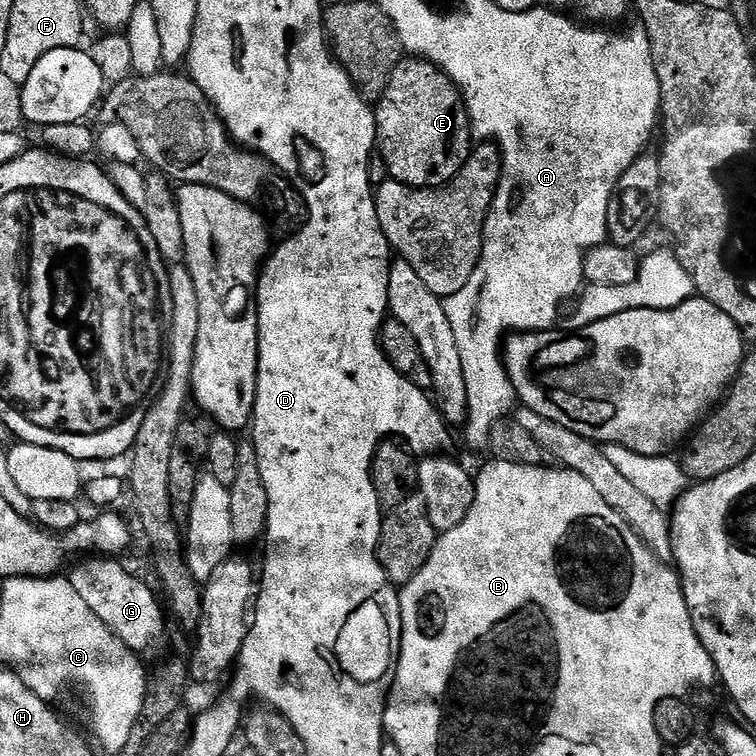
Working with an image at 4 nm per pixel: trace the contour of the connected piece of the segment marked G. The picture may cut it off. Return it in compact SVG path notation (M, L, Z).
M84 558L80 565L77 566L76 569L70 573L70 579L72 581L72 585L74 586L74 590L78 590L78 594L81 598L83 598L86 602L86 606L90 606L90 610L94 610L94 614L98 614L98 618L102 618L102 622L116 637L118 637L123 644L127 646L131 652L135 652L137 654L145 654L144 652L148 652L151 648L156 648L159 646L160 643L164 640L164 616L166 620L166 612L165 609L162 607L161 601L158 599L156 601L156 596L154 593L151 592L150 589L147 588L146 585L143 584L142 581L139 580L138 577L135 576L132 572L127 572L126 569L123 568L122 565L119 563L121 562L119 559L116 558Z

